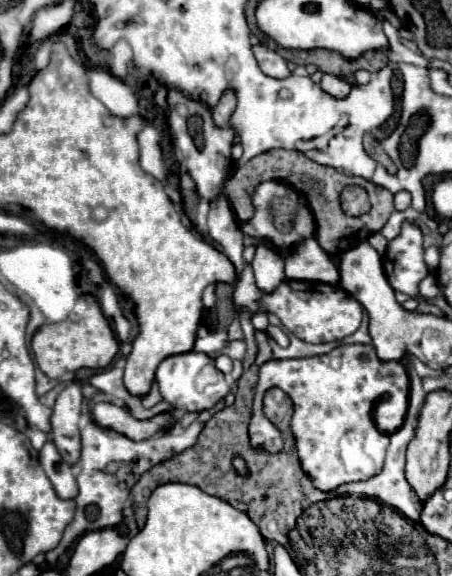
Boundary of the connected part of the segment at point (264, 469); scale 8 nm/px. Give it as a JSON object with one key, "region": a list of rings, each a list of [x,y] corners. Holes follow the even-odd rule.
{"region":[[[277,387],[269,389],[267,399],[265,399],[265,415],[271,419],[271,423],[283,435],[285,447],[281,453],[267,453],[263,449],[255,449],[255,447],[251,447],[247,435],[245,437],[235,435],[237,429],[235,429],[233,407],[227,407],[227,409],[219,411],[217,415],[213,415],[213,419],[209,419],[209,423],[205,425],[205,429],[201,431],[201,435],[193,447],[185,449],[183,453],[177,453],[175,457],[171,457],[167,461],[161,461],[159,465],[151,467],[147,473],[141,475],[141,479],[133,485],[131,495],[129,495],[135,517],[139,521],[145,521],[147,499],[159,485],[187,483],[187,485],[195,485],[195,487],[203,489],[209,495],[215,495],[215,497],[227,501],[235,509],[247,513],[251,517],[251,521],[269,537],[271,535],[271,531],[267,529],[269,519],[277,519],[277,523],[279,523],[277,533],[285,535],[287,531],[291,531],[295,527],[295,519],[303,513],[305,507],[337,497],[335,492],[322,492],[316,489],[312,481],[309,481],[309,477],[301,471],[301,465],[297,459],[297,449],[295,449],[291,427],[289,427],[291,415],[293,415],[291,397]],[[235,455],[241,455],[247,461],[249,477],[241,479],[237,475],[237,471],[233,471],[231,459]]]}

